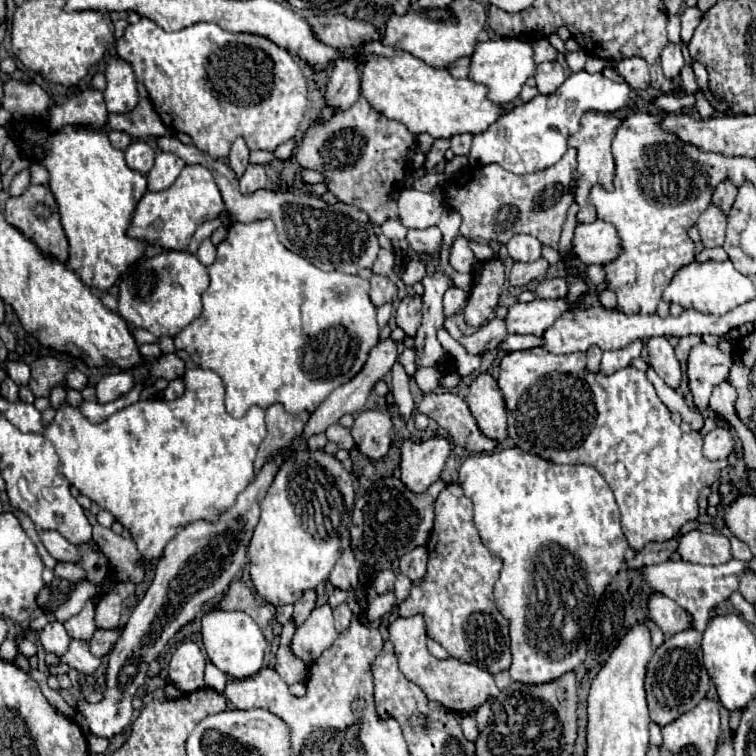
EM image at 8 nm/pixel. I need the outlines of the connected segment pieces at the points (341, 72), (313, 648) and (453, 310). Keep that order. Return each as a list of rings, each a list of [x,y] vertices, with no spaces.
[[[337,60],[333,64],[329,84],[325,90],[325,104],[333,108],[333,112],[341,112],[351,108],[359,98],[359,68],[353,60]]]
[[[329,604],[315,606],[311,616],[293,636],[293,652],[307,664],[315,662],[323,650],[327,650],[337,638],[333,626],[333,612]]]
[[[451,286],[445,296],[443,296],[443,312],[445,312],[445,318],[457,314],[467,302],[467,292],[463,292],[461,288],[455,288]]]

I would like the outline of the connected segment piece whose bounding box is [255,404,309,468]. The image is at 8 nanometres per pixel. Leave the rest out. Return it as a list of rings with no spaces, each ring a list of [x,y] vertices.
[[[281,404],[269,406],[267,408],[267,418],[265,418],[267,420],[267,438],[263,440],[263,444],[259,448],[255,468],[261,468],[275,452],[289,448],[293,438],[303,432],[303,426],[307,424],[307,418],[309,418],[307,412],[291,414]]]

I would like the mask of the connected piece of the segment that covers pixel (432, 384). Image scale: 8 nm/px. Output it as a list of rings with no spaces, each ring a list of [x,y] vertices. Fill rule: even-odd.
[[[419,368],[415,374],[417,386],[427,392],[439,392],[439,380],[443,378],[443,372],[425,372],[425,368]]]

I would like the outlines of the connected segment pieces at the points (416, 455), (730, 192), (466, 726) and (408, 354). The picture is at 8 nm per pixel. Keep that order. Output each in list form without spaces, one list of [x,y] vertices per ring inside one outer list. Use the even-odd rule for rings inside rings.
[[[431,436],[429,440],[413,442],[405,440],[401,446],[401,480],[411,492],[425,492],[439,480],[441,470],[449,454],[455,450],[455,442],[445,436]]]
[[[723,180],[721,184],[717,184],[717,188],[713,192],[713,204],[717,204],[723,212],[729,212],[735,196],[737,196],[735,184],[731,180]]]
[[[467,712],[465,714],[465,718],[463,718],[463,734],[469,738],[469,740],[473,740],[475,742],[475,738],[477,738],[477,722],[475,722],[475,716],[473,716],[473,712]]]
[[[405,348],[401,354],[399,354],[399,360],[397,360],[407,374],[413,374],[415,372],[415,352],[411,348]]]

